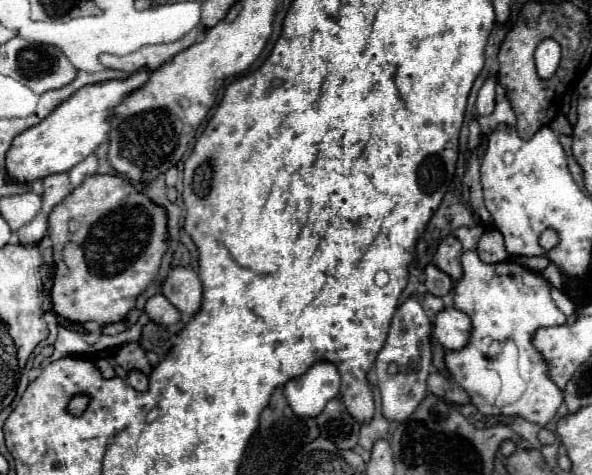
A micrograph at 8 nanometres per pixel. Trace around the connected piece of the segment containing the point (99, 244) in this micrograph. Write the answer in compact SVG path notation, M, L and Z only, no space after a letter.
M91 176L85 178L59 206L49 214L49 236L53 242L55 280L51 288L53 312L71 322L95 320L99 324L111 324L125 318L133 308L135 298L153 282L161 258L167 250L167 216L165 210L151 204L147 196L139 194L119 176Z

